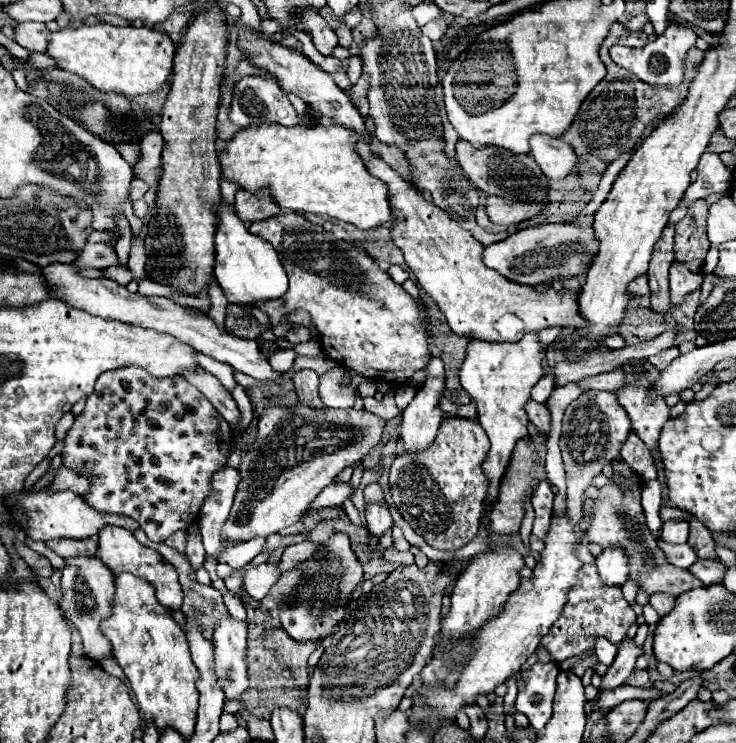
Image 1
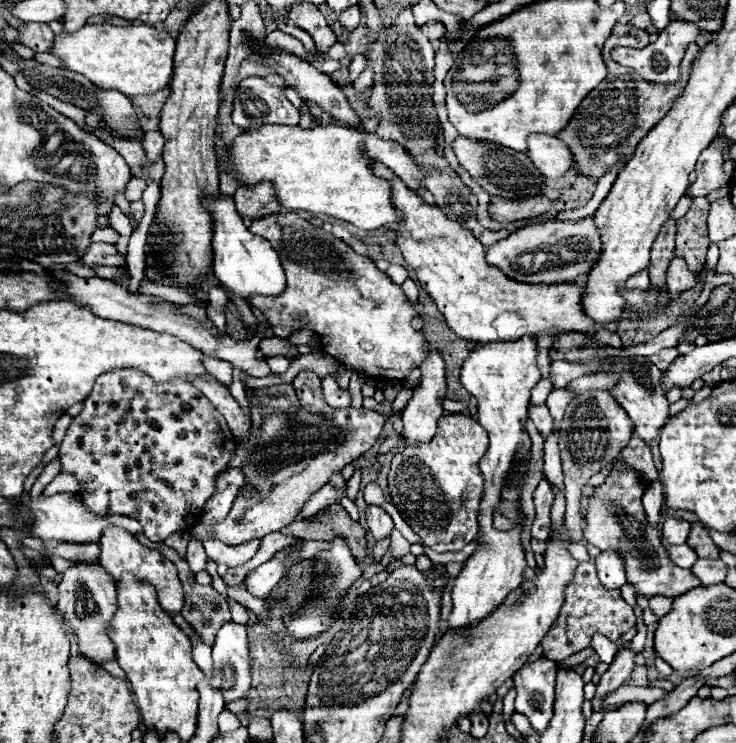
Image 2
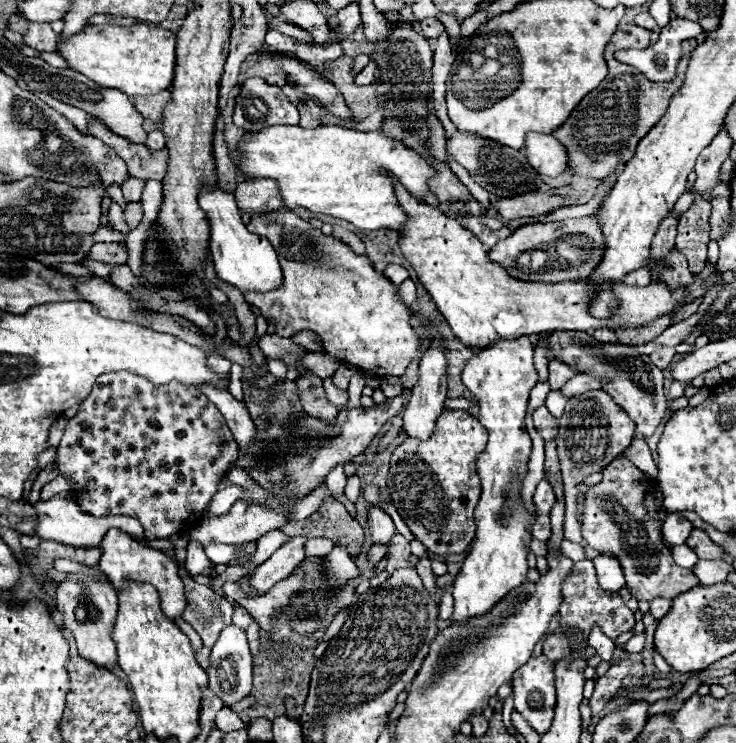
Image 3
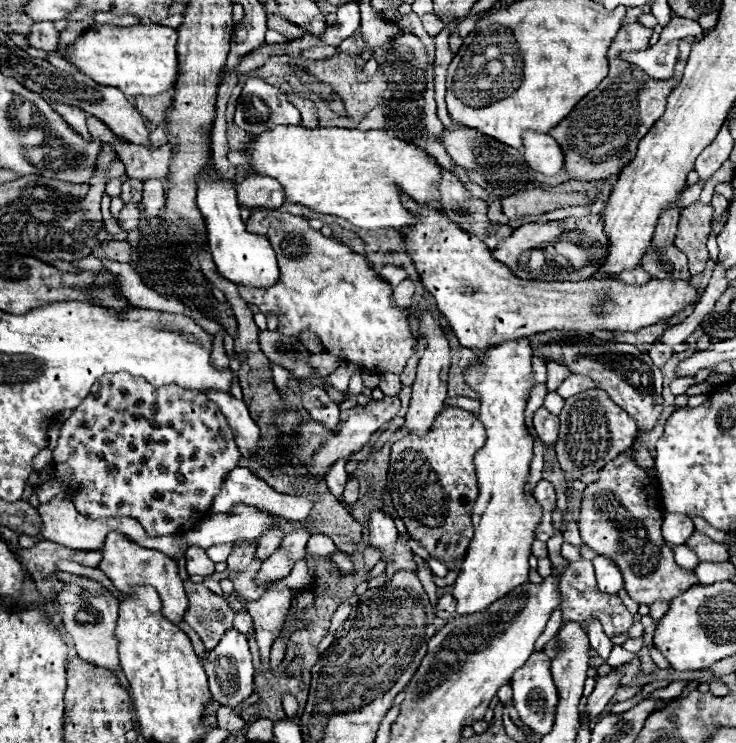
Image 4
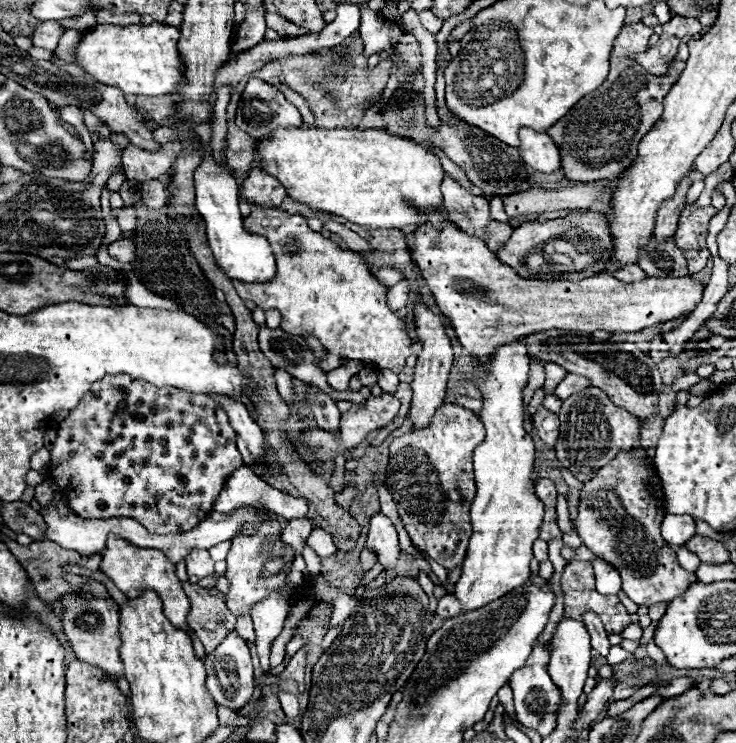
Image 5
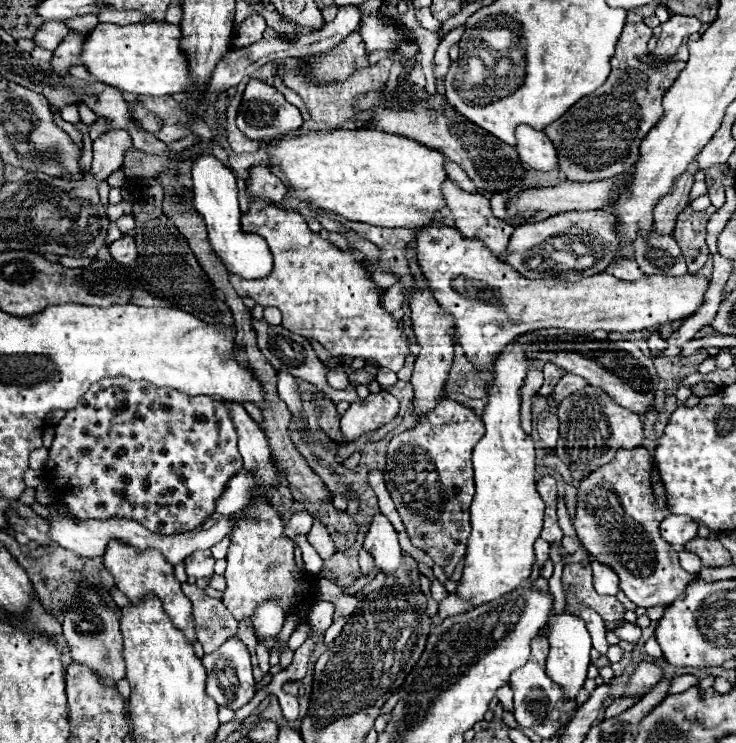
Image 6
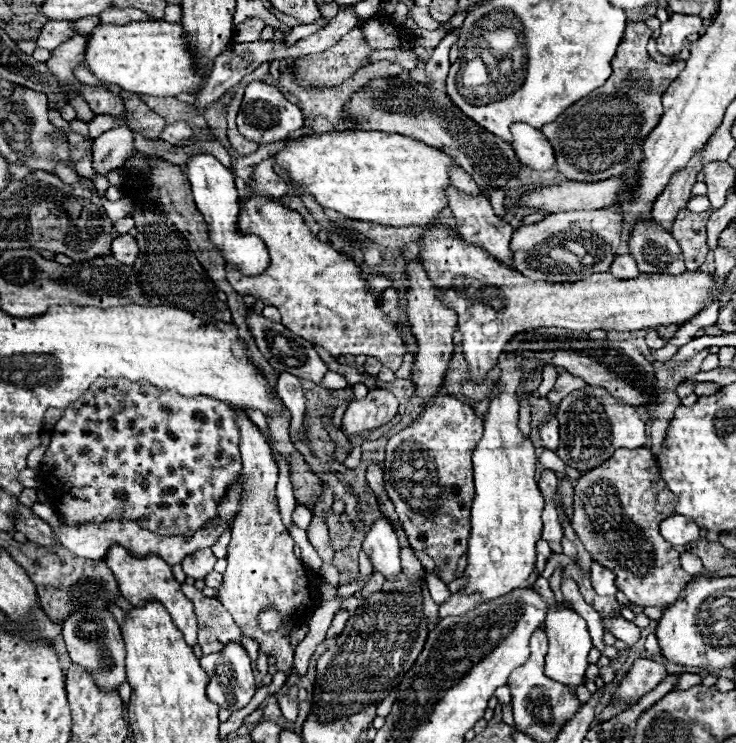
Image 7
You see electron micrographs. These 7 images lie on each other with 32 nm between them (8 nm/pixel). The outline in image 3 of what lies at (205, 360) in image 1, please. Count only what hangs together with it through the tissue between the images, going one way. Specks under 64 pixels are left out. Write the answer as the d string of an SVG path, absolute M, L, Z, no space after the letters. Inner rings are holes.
M214 352L214 354L210 354L210 358L208 358L208 366L218 374L228 374L228 370L230 370L230 360L226 360L224 356L220 356L220 354Z

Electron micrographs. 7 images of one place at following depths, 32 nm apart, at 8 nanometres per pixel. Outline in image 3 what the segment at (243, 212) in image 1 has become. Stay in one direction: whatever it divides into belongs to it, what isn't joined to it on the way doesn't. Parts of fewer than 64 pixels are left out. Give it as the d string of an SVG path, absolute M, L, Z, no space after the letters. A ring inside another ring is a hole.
M272 178L246 180L236 186L236 202L242 212L274 212L282 208L282 198L276 182Z

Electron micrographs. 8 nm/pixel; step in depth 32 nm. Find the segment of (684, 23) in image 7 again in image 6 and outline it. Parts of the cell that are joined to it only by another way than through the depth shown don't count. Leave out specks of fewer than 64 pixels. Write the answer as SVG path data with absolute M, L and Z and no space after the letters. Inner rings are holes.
M680 14L672 16L668 22L662 24L662 34L658 36L658 44L656 44L656 54L660 58L672 58L682 46L684 38L700 30L702 30L702 22L698 18L680 16Z

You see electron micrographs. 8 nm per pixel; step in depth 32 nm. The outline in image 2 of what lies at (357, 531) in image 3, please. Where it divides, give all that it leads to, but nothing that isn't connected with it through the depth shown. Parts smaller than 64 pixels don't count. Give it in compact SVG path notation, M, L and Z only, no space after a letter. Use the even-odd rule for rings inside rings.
M330 504L322 508L312 520L292 522L288 526L288 536L300 536L304 540L332 540L336 536L344 538L350 552L356 558L366 558L366 532L358 522L352 522L342 504Z

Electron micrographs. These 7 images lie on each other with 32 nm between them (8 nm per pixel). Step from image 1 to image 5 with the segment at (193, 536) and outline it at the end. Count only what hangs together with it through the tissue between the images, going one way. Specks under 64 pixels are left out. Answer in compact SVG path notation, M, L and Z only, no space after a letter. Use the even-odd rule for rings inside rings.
M192 550L186 558L186 570L188 576L206 578L214 574L214 560L210 558L208 550Z

